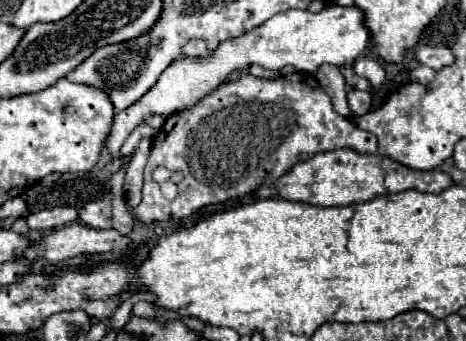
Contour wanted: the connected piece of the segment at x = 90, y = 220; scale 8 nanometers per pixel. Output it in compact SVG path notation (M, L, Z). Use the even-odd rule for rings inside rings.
M110 196L102 200L94 200L86 206L80 208L78 220L90 228L100 228L100 230L110 230L112 228L112 206L110 206Z

